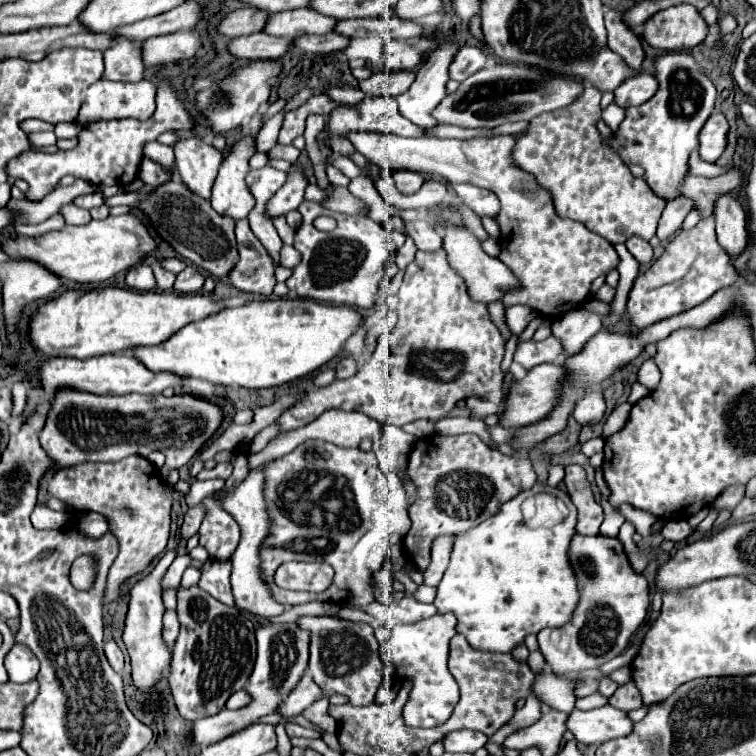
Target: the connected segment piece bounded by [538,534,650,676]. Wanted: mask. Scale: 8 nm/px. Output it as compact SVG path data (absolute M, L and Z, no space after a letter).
M576 534L570 544L570 564L574 568L574 574L580 584L580 604L574 610L572 620L562 628L544 628L538 634L538 644L544 660L548 660L548 666L558 676L572 676L588 668L600 668L614 656L622 654L630 644L636 630L646 622L648 606L650 606L650 592L648 582L642 574L634 572L628 556L622 548L622 542L618 538L608 536L580 536Z

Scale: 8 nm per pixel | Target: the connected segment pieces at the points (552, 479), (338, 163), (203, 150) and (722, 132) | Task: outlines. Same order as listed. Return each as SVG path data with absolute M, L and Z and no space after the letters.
M550 462L548 464L548 486L556 488L562 482L562 478L564 478L564 468L560 464Z
M336 156L334 158L334 166L338 168L338 170L342 170L348 178L356 178L356 176L360 176L360 174L364 174L364 170L360 168L360 166L356 166L350 158L346 158L346 156Z
M184 138L174 146L174 154L184 186L196 192L196 196L210 200L210 190L220 166L220 152L200 138Z
M712 114L700 132L700 156L706 162L716 162L728 144L728 120L724 114Z

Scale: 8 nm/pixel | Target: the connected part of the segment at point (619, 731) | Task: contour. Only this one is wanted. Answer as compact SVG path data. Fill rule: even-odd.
M610 704L594 708L594 710L574 710L568 720L566 728L576 736L582 744L602 744L604 740L622 738L632 732L632 720L626 712L612 708Z

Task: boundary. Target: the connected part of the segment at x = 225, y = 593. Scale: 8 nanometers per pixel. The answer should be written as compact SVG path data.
M206 560L198 586L204 592L208 592L212 598L216 598L228 606L234 604L234 596L230 592L230 562Z

